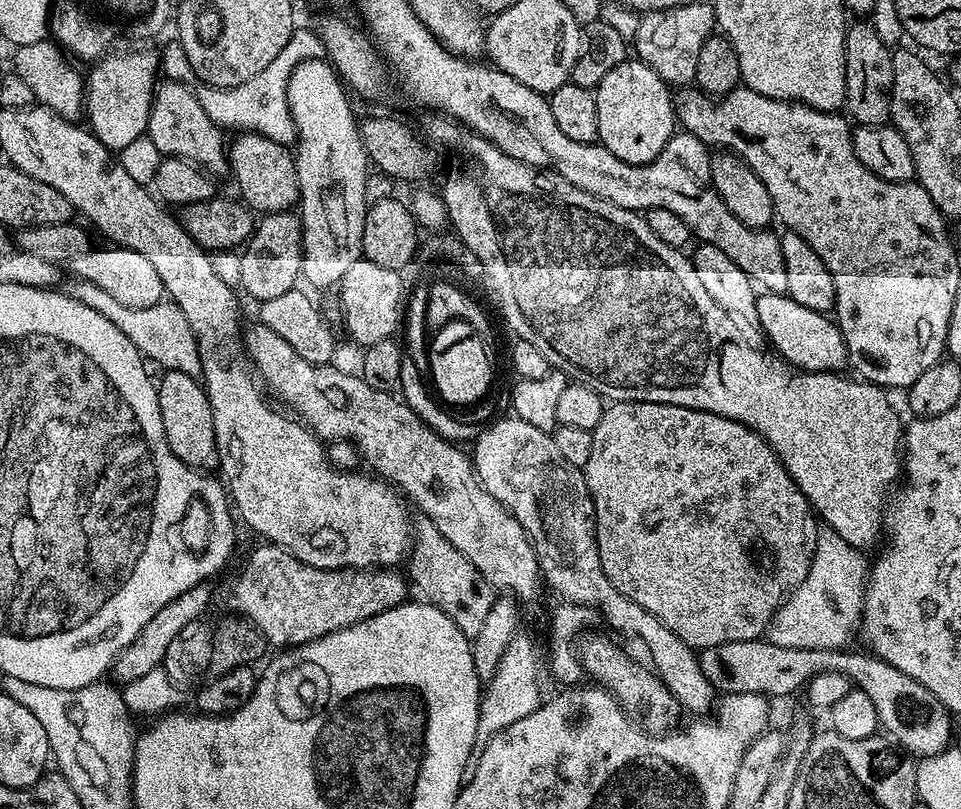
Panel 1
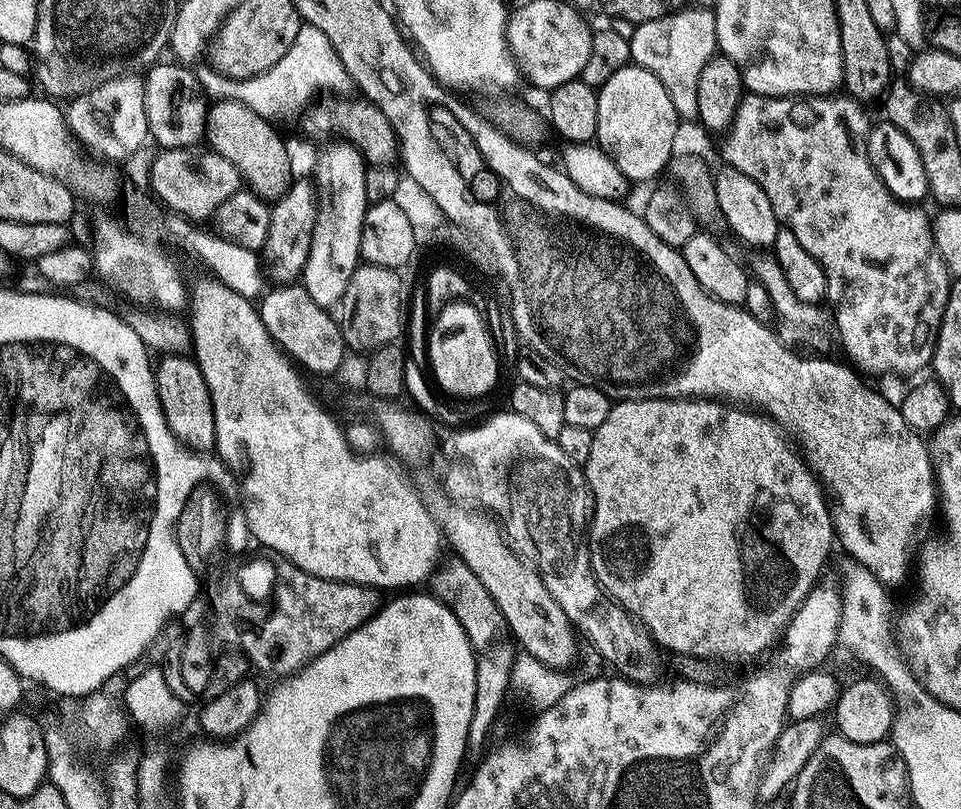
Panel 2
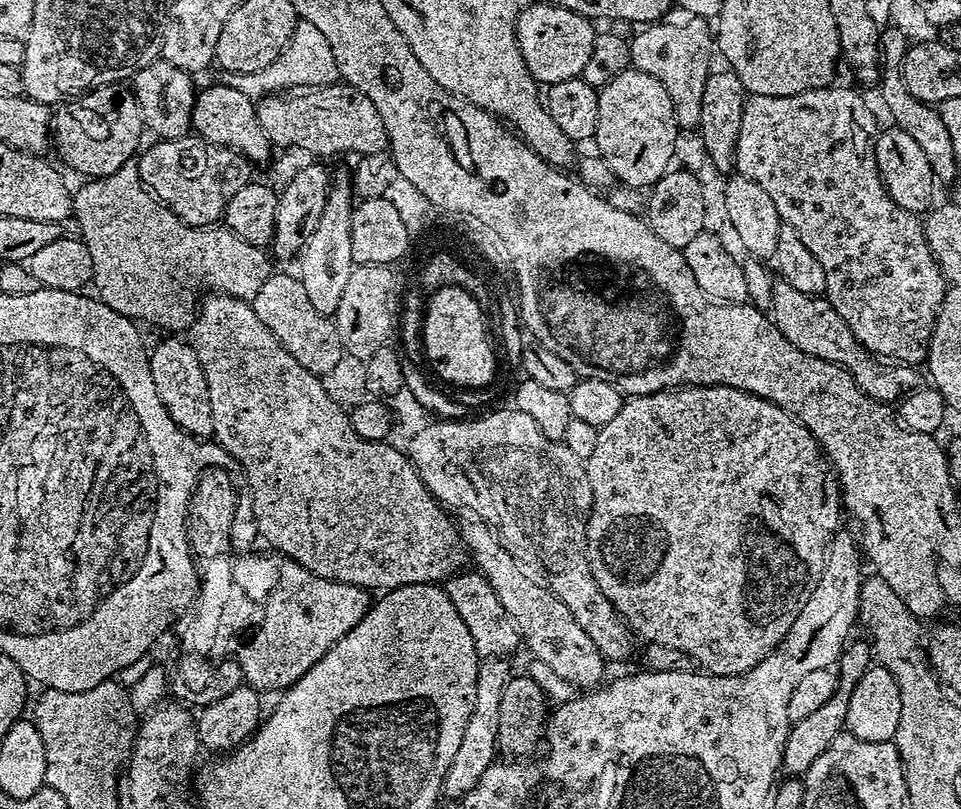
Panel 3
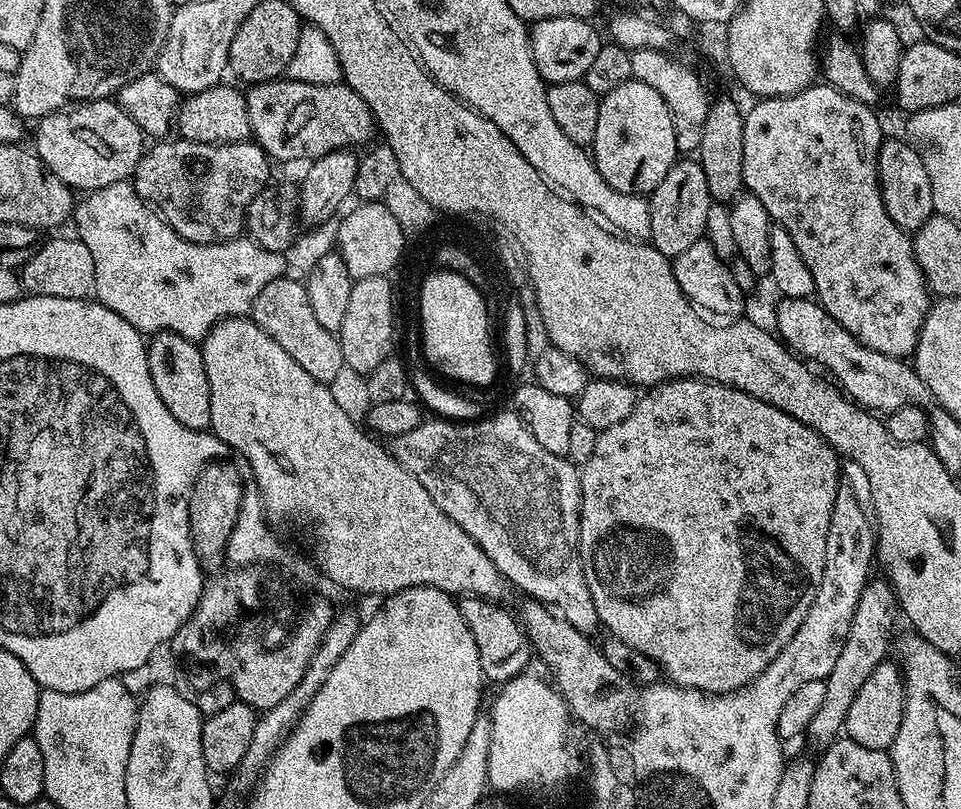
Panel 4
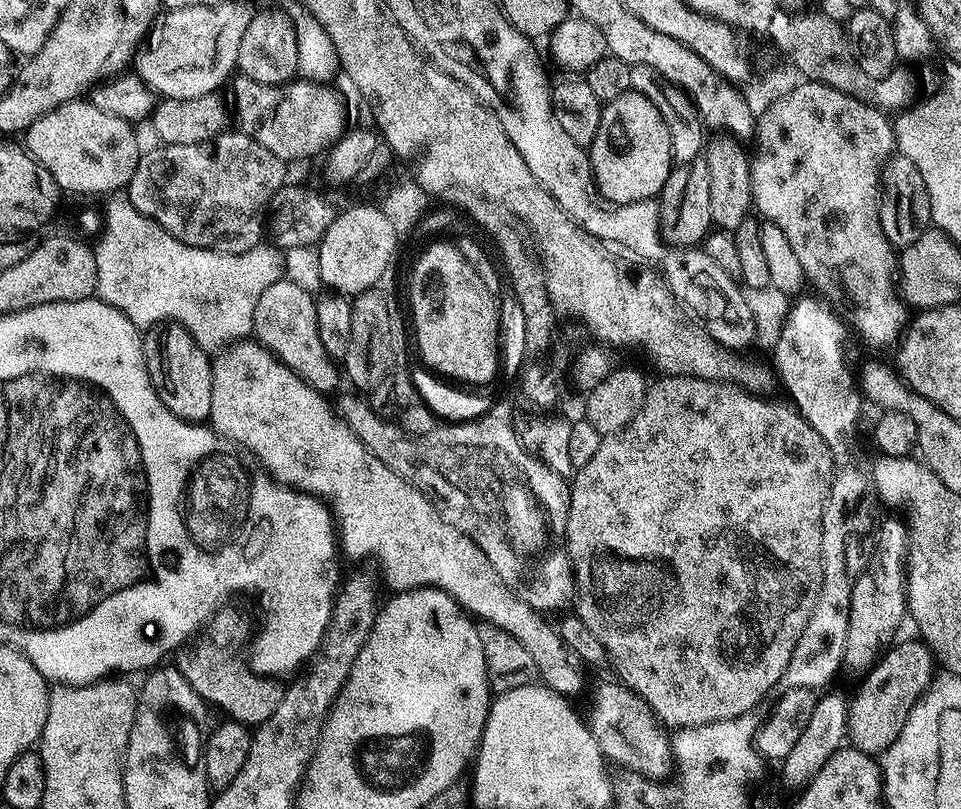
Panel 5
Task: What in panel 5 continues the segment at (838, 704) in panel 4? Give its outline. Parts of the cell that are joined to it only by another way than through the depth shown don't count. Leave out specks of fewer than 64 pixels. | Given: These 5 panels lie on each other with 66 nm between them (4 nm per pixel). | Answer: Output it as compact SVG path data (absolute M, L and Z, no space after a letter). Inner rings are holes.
M888 520L885 524L883 521L879 525L872 557L860 577L854 582L854 594L850 594L850 622L846 626L843 667L849 668L852 672L860 672L859 674L867 673L869 668L876 665L876 661L897 639L896 631L899 630L900 623L906 620L908 532L905 525L897 520Z

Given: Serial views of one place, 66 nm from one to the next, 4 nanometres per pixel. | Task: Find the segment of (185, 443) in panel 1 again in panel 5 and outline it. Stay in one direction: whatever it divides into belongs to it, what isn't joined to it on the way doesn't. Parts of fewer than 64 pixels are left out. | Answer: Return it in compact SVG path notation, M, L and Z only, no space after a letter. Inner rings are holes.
M165 322L143 337L144 364L150 374L152 389L158 398L180 420L199 424L210 417L210 390L212 389L212 360L203 352L194 338L180 324Z

